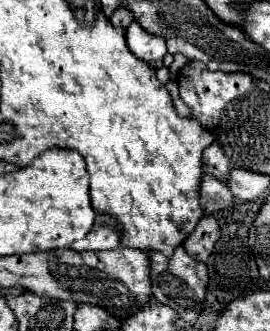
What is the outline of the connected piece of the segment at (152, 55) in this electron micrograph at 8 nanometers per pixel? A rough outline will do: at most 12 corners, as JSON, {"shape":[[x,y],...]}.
{"shape":[[137,21],[127,31],[129,51],[149,63],[167,53],[165,37]]}

